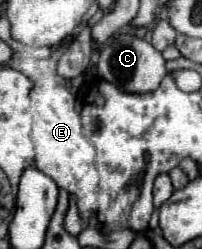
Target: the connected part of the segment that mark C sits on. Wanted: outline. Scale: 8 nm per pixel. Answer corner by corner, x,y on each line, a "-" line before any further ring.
122,34
122,36
114,38
110,44
106,44
100,50
100,58
98,58
96,66
98,66
98,76
102,80
106,80
130,94
154,92
166,74
162,54
158,50
154,50
154,46
150,42
134,38
130,34

